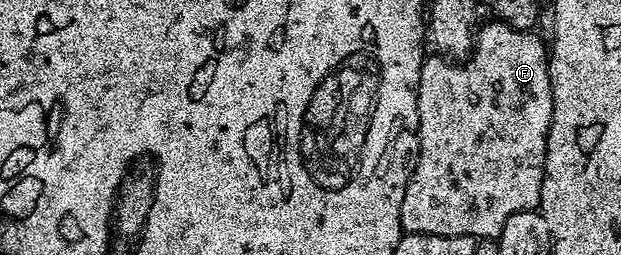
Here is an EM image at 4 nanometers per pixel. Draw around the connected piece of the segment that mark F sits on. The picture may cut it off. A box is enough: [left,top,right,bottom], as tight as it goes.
[401,19,553,238]

